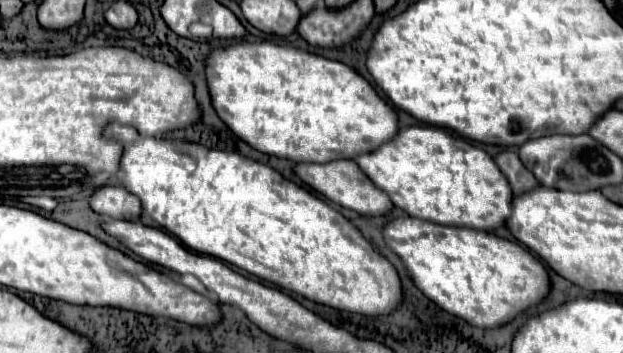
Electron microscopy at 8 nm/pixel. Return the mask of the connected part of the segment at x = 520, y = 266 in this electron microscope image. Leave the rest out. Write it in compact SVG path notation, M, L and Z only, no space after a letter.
M396 217L384 227L384 239L404 259L412 281L428 299L480 329L510 323L516 315L542 303L552 289L546 267L530 249L488 231Z

